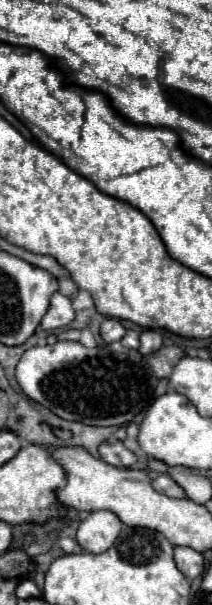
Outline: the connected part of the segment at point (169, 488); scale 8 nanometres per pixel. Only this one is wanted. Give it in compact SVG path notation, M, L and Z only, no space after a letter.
M160 474L160 476L152 482L152 486L154 486L154 490L158 490L158 492L170 496L170 498L186 498L184 490L182 490L168 474Z

